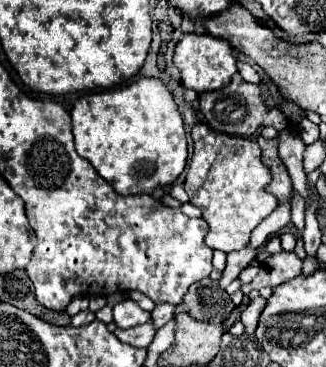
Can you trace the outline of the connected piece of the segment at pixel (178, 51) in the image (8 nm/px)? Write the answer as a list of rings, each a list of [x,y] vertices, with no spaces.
[[[195,33],[185,35],[175,47],[173,65],[181,71],[181,85],[197,93],[223,89],[231,81],[231,77],[237,73],[237,61],[233,57],[231,45],[211,35],[195,35]]]

